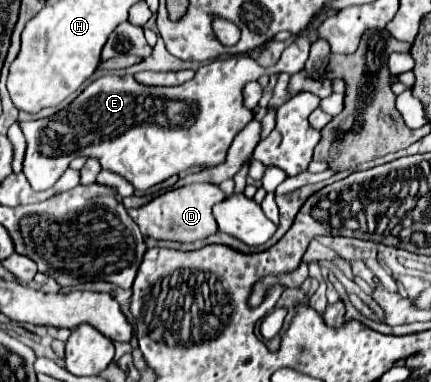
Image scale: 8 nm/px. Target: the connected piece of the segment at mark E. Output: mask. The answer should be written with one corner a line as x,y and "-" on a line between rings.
224,57
202,65
194,79
176,87
148,87
138,83
132,75
100,77
92,81
68,107
54,113
52,117
20,123
26,137
24,175
34,191
46,191
68,169
70,161
82,155
86,159
98,159
102,169
118,173
128,183
132,183
138,193
142,193
190,167
210,169
220,165
226,159
234,137
254,119
252,111
244,107
242,89
248,81
256,81
264,73
268,71
250,57

